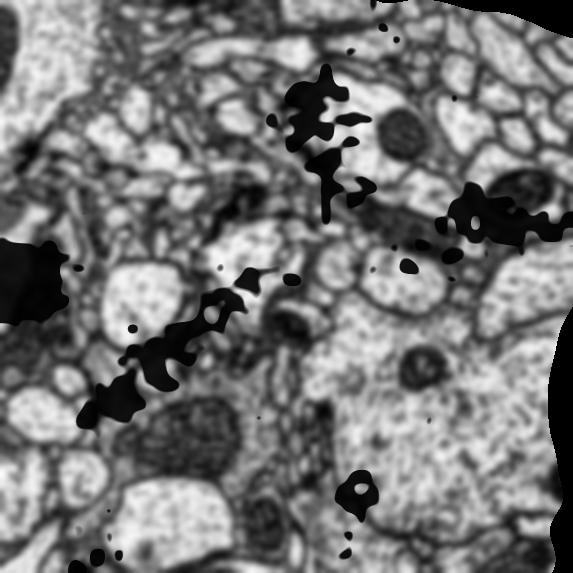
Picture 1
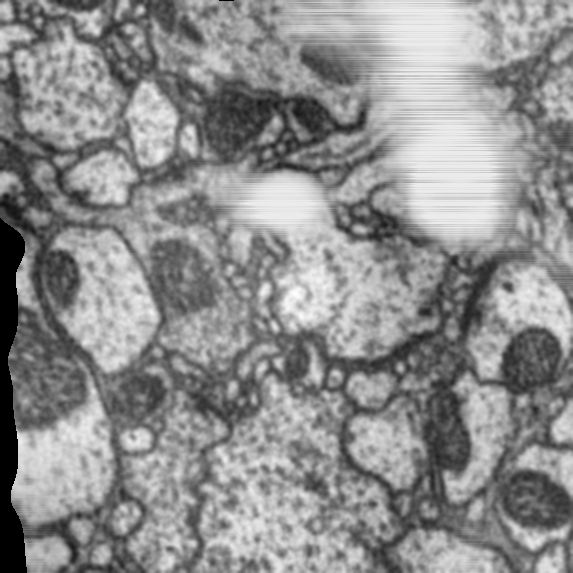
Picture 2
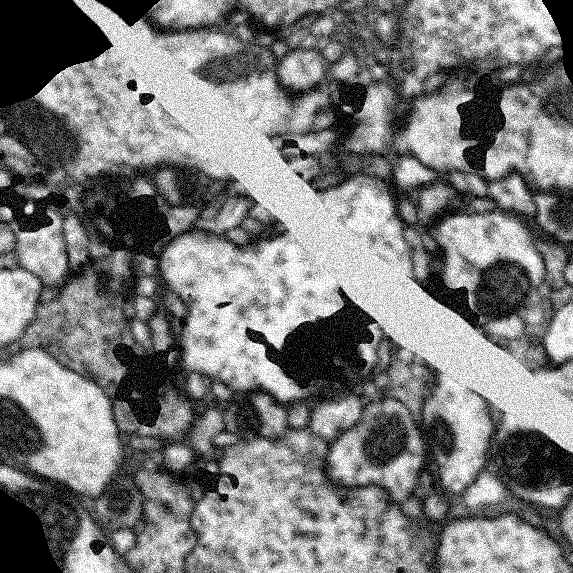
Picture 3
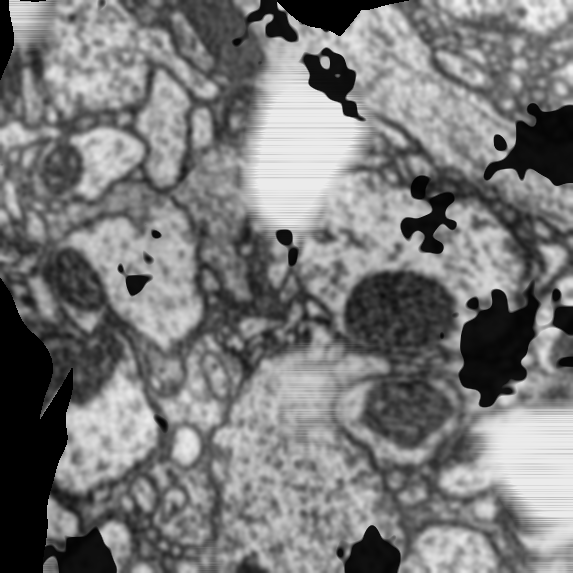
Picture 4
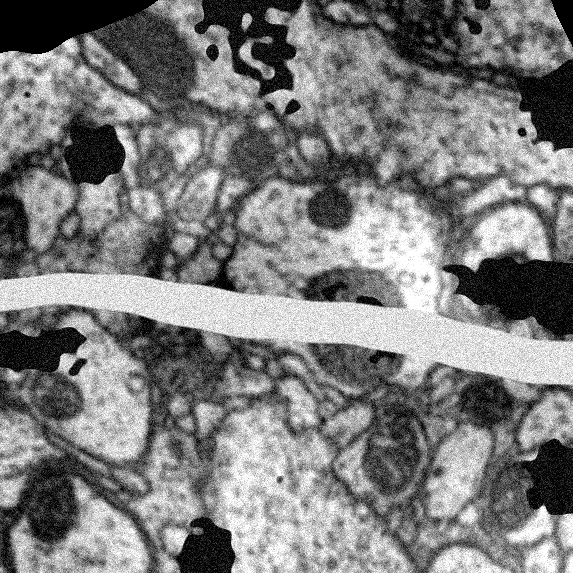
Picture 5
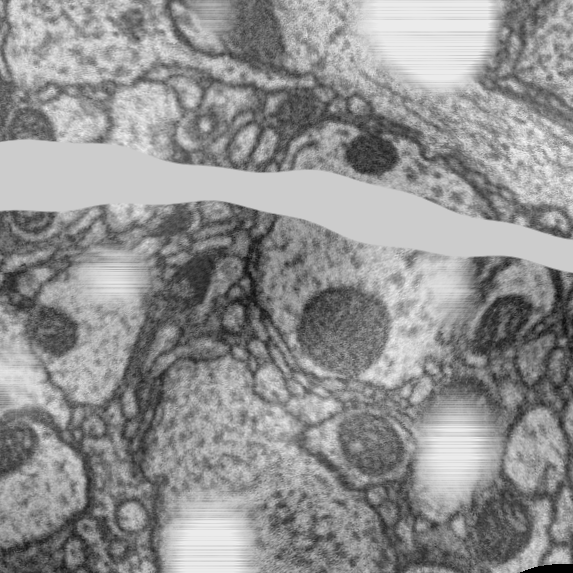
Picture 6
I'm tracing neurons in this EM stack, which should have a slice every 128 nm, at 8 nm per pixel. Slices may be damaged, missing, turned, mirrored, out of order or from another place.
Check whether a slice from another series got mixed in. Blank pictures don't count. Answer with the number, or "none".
none

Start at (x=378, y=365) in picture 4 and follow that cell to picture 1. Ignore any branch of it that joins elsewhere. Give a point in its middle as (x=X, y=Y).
(x=336, y=267)

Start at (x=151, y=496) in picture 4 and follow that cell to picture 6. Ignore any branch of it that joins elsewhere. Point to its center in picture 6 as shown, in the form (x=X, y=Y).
(x=75, y=558)

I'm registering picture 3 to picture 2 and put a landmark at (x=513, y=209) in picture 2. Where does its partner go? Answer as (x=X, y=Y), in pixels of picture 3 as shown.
(x=436, y=140)

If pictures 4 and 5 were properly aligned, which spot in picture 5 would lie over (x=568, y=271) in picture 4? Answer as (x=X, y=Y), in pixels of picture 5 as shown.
(x=483, y=208)

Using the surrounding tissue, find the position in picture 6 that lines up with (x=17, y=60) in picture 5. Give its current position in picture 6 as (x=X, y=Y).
(x=76, y=1)

